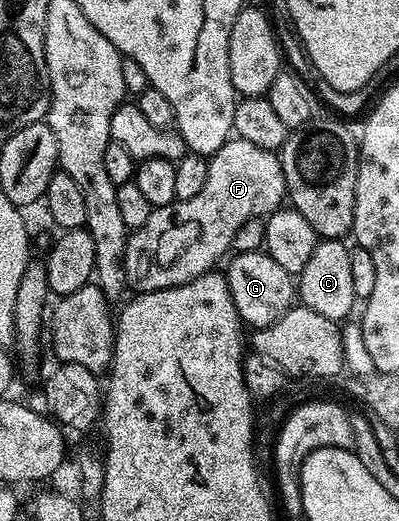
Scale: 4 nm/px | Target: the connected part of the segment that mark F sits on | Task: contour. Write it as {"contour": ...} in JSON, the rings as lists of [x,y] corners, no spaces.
{"contour":[[[231,138],[217,153],[208,159],[209,174],[204,187],[187,201],[176,199],[169,205],[154,207],[145,224],[132,231],[127,238],[123,253],[123,271],[128,287],[136,293],[159,291],[180,286],[199,275],[210,273],[225,252],[232,247],[233,236],[238,228],[251,218],[266,217],[280,209],[286,201],[289,188],[285,184],[284,169],[274,151],[257,148],[255,144],[240,138]]]}

